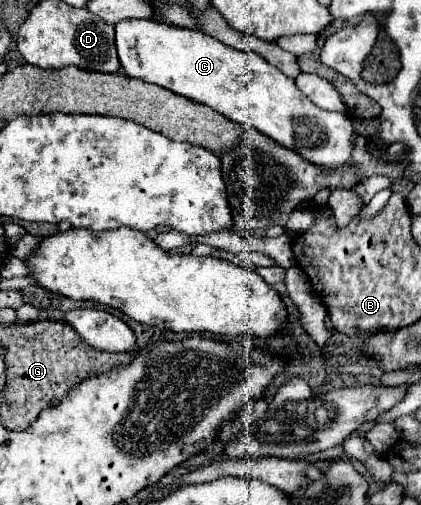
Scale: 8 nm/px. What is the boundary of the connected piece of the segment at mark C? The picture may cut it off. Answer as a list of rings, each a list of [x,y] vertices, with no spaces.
[[[127,18],[115,26],[115,44],[117,44],[121,66],[127,76],[151,84],[159,84],[167,90],[173,90],[175,94],[181,94],[193,102],[213,108],[215,112],[223,114],[233,122],[257,128],[259,132],[273,138],[275,142],[309,158],[313,164],[319,164],[323,170],[335,170],[343,166],[343,162],[347,162],[347,158],[351,156],[353,126],[347,114],[327,112],[317,108],[295,86],[295,82],[289,76],[285,76],[281,70],[277,70],[273,64],[269,64],[265,58],[257,54],[229,48],[199,30],[167,26],[165,22],[157,22],[157,20],[133,20],[133,18]]]

